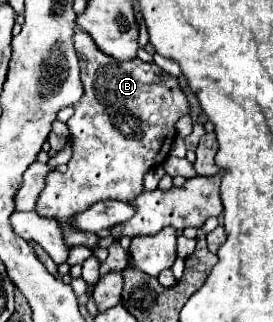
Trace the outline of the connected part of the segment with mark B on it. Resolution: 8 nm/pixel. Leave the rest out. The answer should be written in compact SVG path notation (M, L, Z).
M77 29L73 35L75 41L75 51L79 55L79 65L81 65L81 81L85 87L83 97L73 105L75 113L67 121L69 133L71 133L71 149L73 157L67 163L67 171L59 173L57 169L47 173L47 185L41 191L35 211L45 217L45 219L71 219L77 211L87 211L93 203L107 201L107 199L119 199L119 201L131 201L135 195L143 193L143 179L145 175L159 167L175 141L175 123L187 115L189 103L179 89L179 83L175 77L167 75L161 71L155 63L143 63L141 59L131 59L131 61L117 61L103 51L97 49L97 45L91 41L91 37Z

